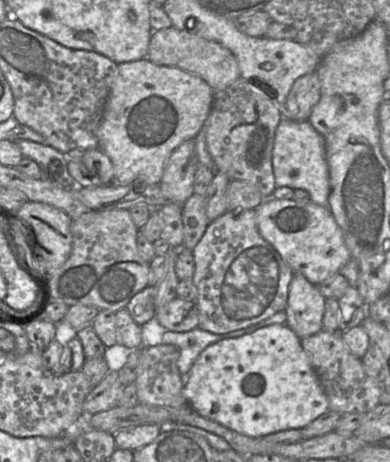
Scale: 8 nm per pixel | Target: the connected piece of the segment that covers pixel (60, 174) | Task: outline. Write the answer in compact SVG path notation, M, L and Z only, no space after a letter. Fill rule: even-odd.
M30 140L17 142L24 157L35 161L42 171L42 179L65 188L75 188L76 182L70 175L63 153L49 145Z

